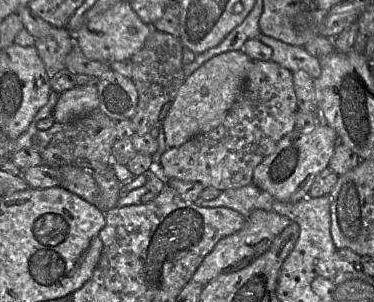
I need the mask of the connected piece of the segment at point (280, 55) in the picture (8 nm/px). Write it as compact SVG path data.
M262 33L256 39L272 49L271 61L278 63L289 71L303 70L313 79L321 75L319 60L310 55L303 47L284 43Z

